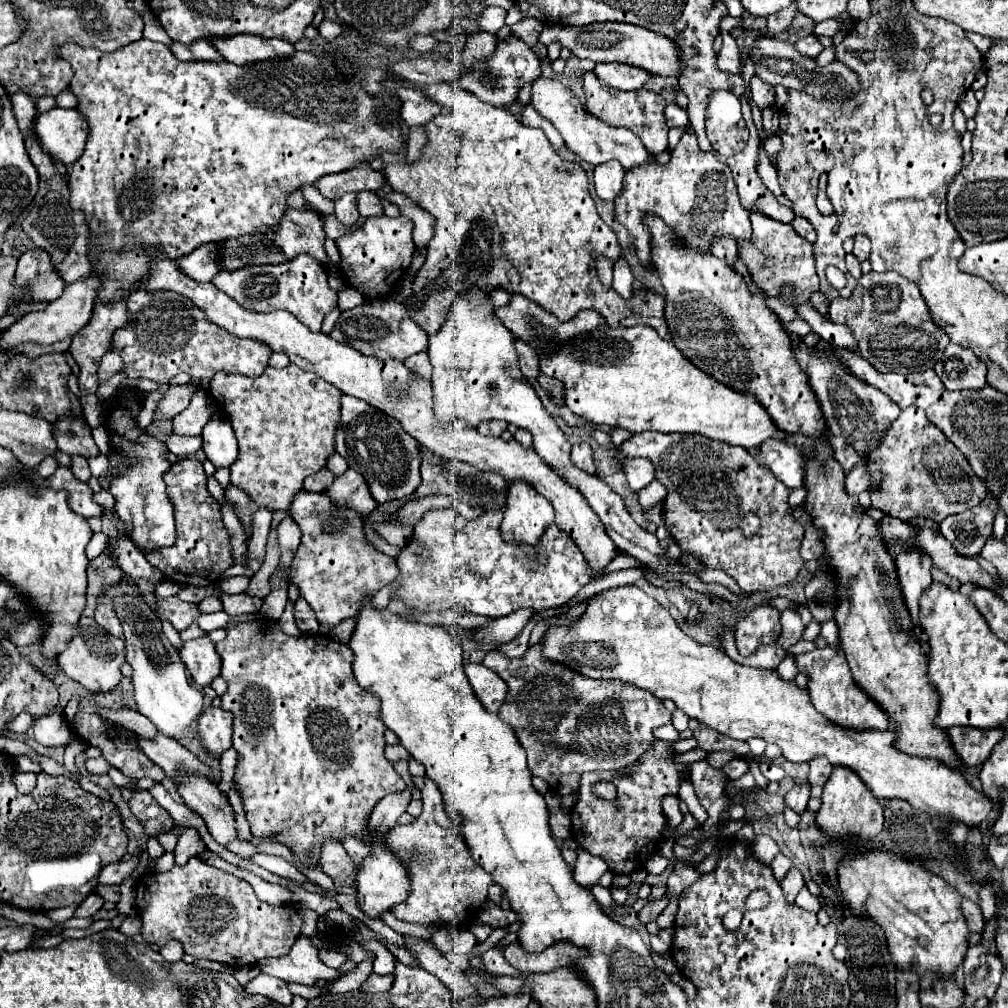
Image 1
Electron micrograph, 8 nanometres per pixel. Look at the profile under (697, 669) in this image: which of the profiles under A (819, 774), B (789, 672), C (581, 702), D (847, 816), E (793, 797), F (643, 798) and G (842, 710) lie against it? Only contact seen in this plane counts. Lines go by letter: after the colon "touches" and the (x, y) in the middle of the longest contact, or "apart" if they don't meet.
A: touches (824, 757)
B: touches (782, 678)
C: touches (597, 678)
D: touches (860, 779)
E: apart
F: apart
G: touches (836, 723)

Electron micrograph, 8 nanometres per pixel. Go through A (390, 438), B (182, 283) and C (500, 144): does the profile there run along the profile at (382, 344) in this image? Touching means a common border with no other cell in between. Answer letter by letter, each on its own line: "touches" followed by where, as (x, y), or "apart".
A: apart
B: touches (363, 353)
C: touches (414, 320)

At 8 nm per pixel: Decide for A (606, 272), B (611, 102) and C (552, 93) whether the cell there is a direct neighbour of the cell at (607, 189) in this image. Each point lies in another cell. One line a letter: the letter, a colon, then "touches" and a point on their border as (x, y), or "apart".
A: apart
B: apart
C: touches (615, 160)

